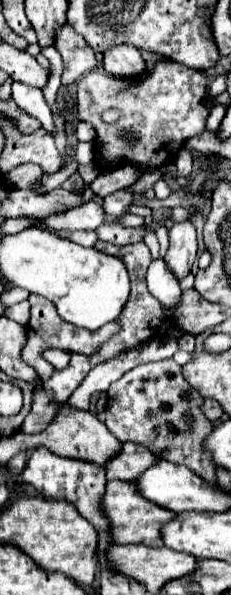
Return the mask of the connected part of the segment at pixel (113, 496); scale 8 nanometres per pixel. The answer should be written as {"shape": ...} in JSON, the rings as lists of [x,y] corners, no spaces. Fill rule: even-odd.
{"shape":[[[107,481],[107,489],[101,499],[101,511],[109,519],[109,539],[115,545],[141,543],[147,547],[163,547],[163,541],[159,541],[159,525],[175,517],[175,513],[171,513],[169,509],[163,509],[155,503],[149,503],[147,499],[141,499],[135,485],[129,481]]]}

